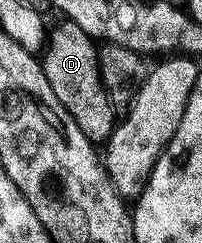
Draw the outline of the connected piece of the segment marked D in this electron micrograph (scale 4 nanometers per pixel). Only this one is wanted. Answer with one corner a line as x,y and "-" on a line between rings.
65,19
48,30
47,44
40,58
43,71
47,75
47,83
51,83
51,91
55,91
55,99
67,107
71,119
79,123
79,131
87,135
87,139
94,143
108,142
113,134
113,127
119,120
118,110
113,108
105,85
101,82
101,62
99,49
94,38
83,31
71,20

